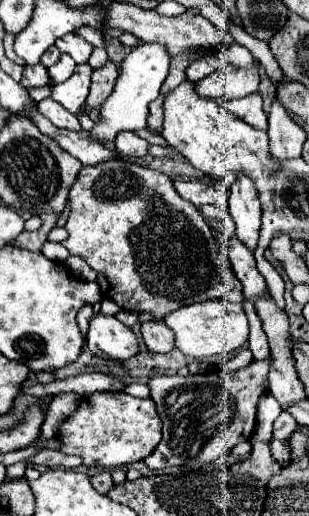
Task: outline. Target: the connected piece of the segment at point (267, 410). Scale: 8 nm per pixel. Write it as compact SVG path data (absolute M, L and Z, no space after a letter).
M266 391L260 397L260 403L258 403L256 429L252 433L252 441L270 441L270 437L272 437L272 423L276 421L276 417L280 413L282 413L280 403L276 403L276 399L272 399L272 395Z

